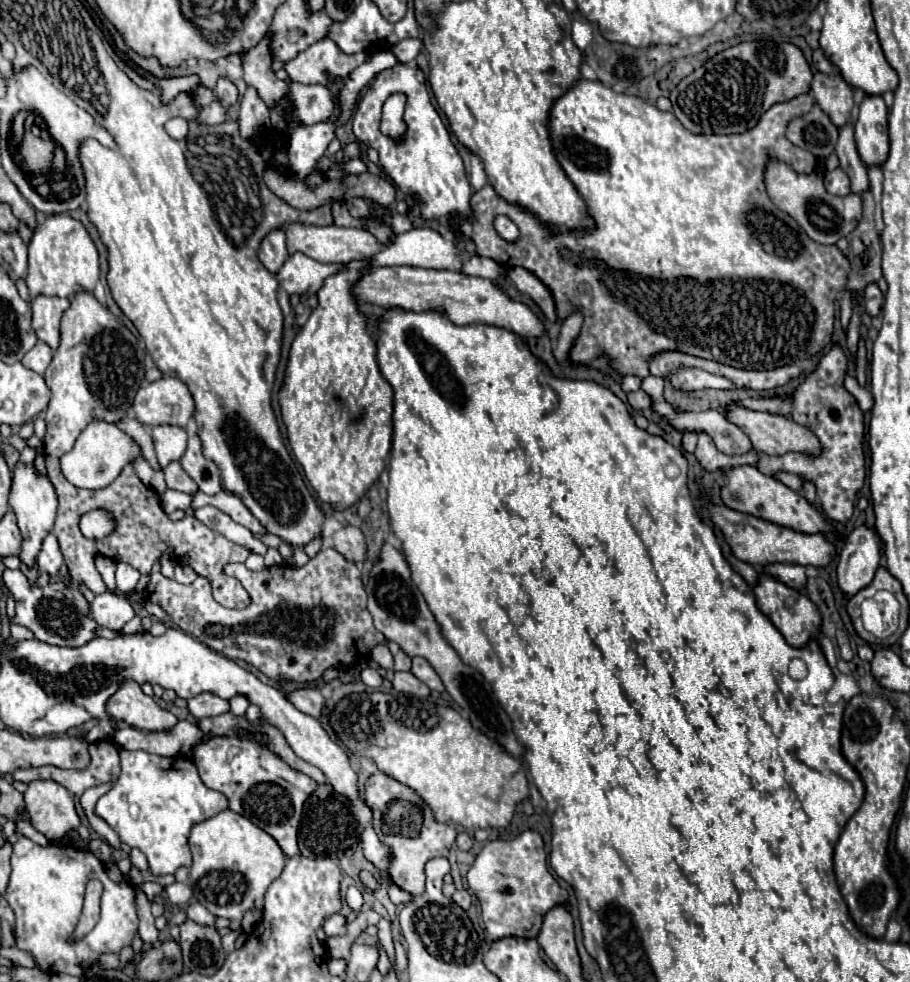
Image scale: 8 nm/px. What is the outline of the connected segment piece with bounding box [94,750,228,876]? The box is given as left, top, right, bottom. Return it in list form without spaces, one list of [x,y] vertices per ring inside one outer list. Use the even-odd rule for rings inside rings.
[[[122,750],[120,760],[122,774],[114,788],[96,802],[94,814],[100,816],[124,844],[140,848],[146,854],[154,876],[174,874],[178,866],[190,866],[190,828],[226,810],[228,798],[204,786],[190,758],[162,758],[144,750]]]

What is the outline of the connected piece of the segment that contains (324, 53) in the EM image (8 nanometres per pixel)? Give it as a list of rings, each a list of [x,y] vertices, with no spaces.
[[[324,38],[308,46],[294,60],[284,62],[284,70],[294,82],[328,84],[328,74],[334,74],[336,78],[342,80],[364,60],[366,60],[366,52],[346,56],[338,50],[336,44],[332,44],[330,38]]]

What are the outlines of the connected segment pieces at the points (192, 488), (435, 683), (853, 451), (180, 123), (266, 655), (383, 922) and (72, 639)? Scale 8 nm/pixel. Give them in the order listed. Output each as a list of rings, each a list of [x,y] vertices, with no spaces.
[[[178,462],[168,464],[162,472],[164,472],[164,476],[166,476],[166,486],[168,486],[168,488],[180,490],[180,492],[186,492],[186,494],[196,494],[196,492],[198,492],[196,482],[180,468]]]
[[[412,658],[412,668],[410,668],[410,672],[418,678],[418,680],[422,680],[428,688],[432,688],[432,690],[444,690],[444,686],[442,686],[442,682],[440,682],[440,678],[438,678],[438,674],[432,670],[432,666],[424,660],[424,658]]]
[[[834,346],[828,354],[822,356],[818,370],[812,372],[804,380],[804,384],[800,384],[800,388],[794,392],[794,402],[784,402],[782,398],[772,400],[746,398],[740,402],[740,406],[744,408],[790,416],[794,422],[808,426],[820,438],[824,446],[822,456],[810,458],[794,452],[788,452],[784,456],[760,454],[758,470],[768,476],[772,476],[776,470],[786,470],[812,480],[816,484],[816,494],[822,502],[822,510],[826,512],[828,518],[834,518],[836,522],[846,522],[852,516],[856,494],[864,484],[864,452],[862,452],[864,416],[854,396],[844,390],[842,386],[844,376],[846,376],[846,356],[840,346]]]
[[[172,118],[172,120],[166,124],[166,132],[168,132],[174,140],[182,140],[182,138],[188,136],[190,124],[188,124],[188,120],[184,120],[184,118]]]
[[[322,548],[306,566],[292,566],[292,572],[290,566],[270,566],[252,572],[244,564],[226,564],[224,572],[242,582],[252,598],[248,608],[222,608],[212,598],[210,584],[202,576],[184,586],[164,578],[160,570],[150,574],[146,596],[186,634],[196,636],[202,644],[232,660],[248,662],[276,682],[304,684],[318,680],[328,668],[342,668],[362,660],[362,654],[370,654],[384,640],[384,634],[372,624],[360,570],[334,548]]]
[[[380,918],[380,922],[378,922],[378,940],[380,940],[380,946],[386,950],[388,958],[394,960],[394,958],[396,958],[396,952],[394,952],[394,946],[392,946],[390,922],[388,922],[386,918]]]
[[[4,570],[2,580],[16,600],[16,616],[12,618],[12,622],[32,630],[36,640],[52,646],[78,648],[96,638],[96,630],[100,626],[96,624],[96,620],[92,620],[90,602],[78,588],[66,586],[64,582],[50,582],[48,586],[30,584],[20,570]]]

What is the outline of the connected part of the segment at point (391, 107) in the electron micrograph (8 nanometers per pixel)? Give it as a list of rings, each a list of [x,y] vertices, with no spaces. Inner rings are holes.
[[[396,92],[388,96],[388,100],[382,106],[382,122],[380,122],[380,132],[392,140],[402,140],[406,132],[404,124],[404,108],[406,108],[406,96]]]

